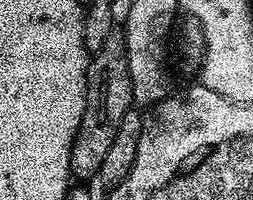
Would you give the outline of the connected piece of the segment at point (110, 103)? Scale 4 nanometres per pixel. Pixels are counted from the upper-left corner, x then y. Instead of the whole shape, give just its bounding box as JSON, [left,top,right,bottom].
[69,30,134,182]

